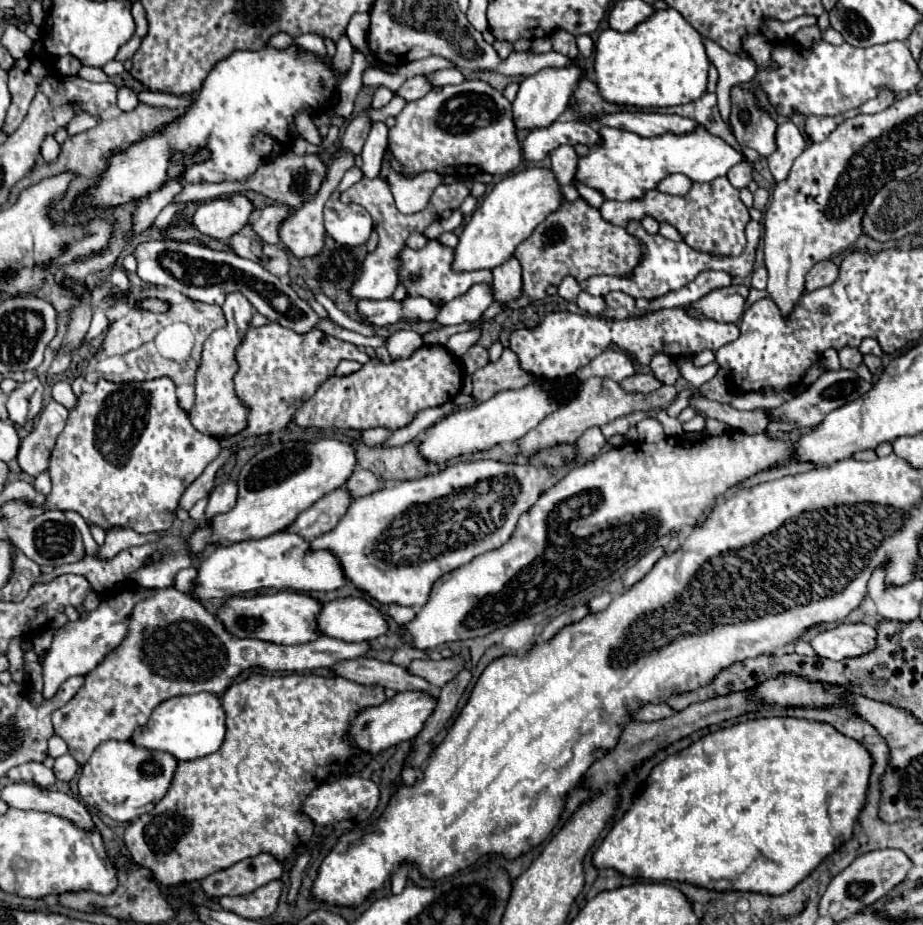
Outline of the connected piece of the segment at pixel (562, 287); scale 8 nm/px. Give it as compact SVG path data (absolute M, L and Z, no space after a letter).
M567 275L567 279L563 279L559 283L559 295L565 297L567 301L575 301L575 297L579 295L579 291L581 291L581 287L579 287L577 279L571 277L571 275Z

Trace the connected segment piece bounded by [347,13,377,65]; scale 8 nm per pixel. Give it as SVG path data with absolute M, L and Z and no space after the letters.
M355 13L353 17L351 17L351 21L349 21L349 25L347 25L347 37L349 37L349 41L357 47L357 49L361 49L365 55L367 55L367 59L375 65L377 61L373 59L373 55L369 53L369 47L367 47L367 29L369 29L369 13Z

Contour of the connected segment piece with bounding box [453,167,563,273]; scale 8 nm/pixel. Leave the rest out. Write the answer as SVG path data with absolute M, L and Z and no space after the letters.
M531 167L507 175L493 187L493 191L475 209L473 217L465 223L463 233L459 235L459 243L453 249L453 271L465 273L479 269L495 269L503 265L509 257L513 257L515 249L533 233L533 229L559 207L561 199L563 195L559 193L559 183L547 169Z

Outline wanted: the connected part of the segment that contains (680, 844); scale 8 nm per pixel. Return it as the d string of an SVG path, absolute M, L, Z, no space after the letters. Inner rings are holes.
M763 717L763 719L751 719L715 733L709 733L701 737L699 741L691 743L687 749L679 751L677 755L669 755L663 763L655 765L645 791L635 799L631 809L611 827L607 837L603 839L601 847L597 849L597 855L593 853L593 865L597 869L603 867L615 867L619 873L635 879L653 879L653 881L687 881L705 889L737 889L737 891L753 891L763 895L783 895L791 891L795 885L799 885L805 877L809 877L815 867L827 855L837 851L847 839L853 835L853 827L859 821L859 811L863 811L863 799L867 799L867 783L871 777L871 755L867 755L867 749L861 743L855 743L855 739L847 739L845 735L839 735L829 723L817 723L807 719L795 719L795 717Z

